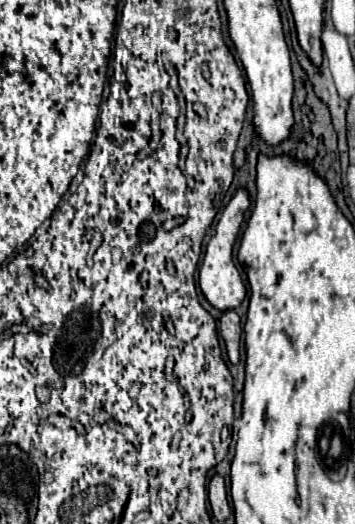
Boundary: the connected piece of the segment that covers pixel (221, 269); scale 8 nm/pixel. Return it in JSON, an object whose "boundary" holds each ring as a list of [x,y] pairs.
{"boundary":[[[238,190],[234,194],[234,198],[230,200],[230,204],[224,208],[220,220],[218,220],[218,226],[216,226],[216,234],[210,238],[208,246],[206,246],[206,254],[204,254],[204,262],[200,266],[200,276],[198,276],[198,282],[200,282],[200,290],[202,294],[206,296],[206,300],[218,308],[218,310],[234,310],[240,306],[240,302],[244,300],[246,296],[246,286],[242,282],[242,276],[232,260],[232,246],[236,242],[236,236],[238,236],[238,230],[240,230],[240,224],[242,224],[242,218],[244,218],[244,212],[248,208],[250,200],[248,200],[248,192],[246,190]]]}

